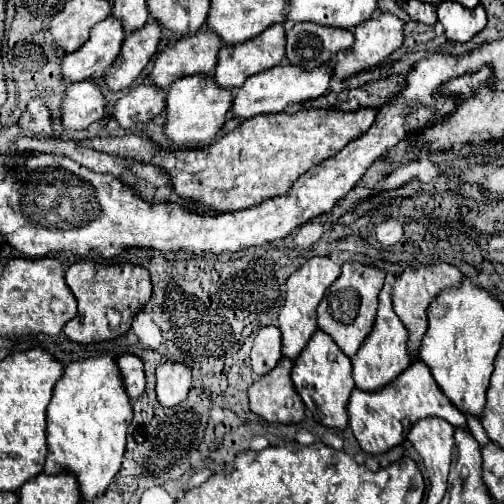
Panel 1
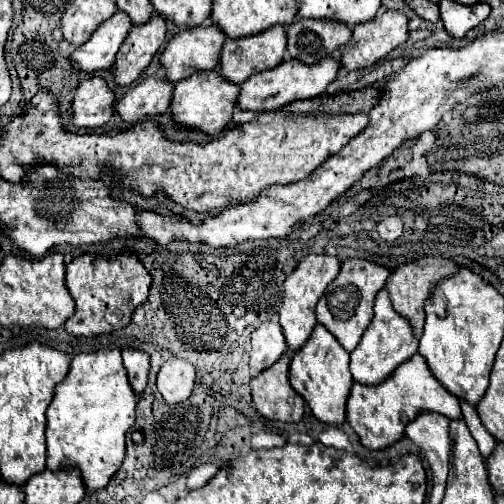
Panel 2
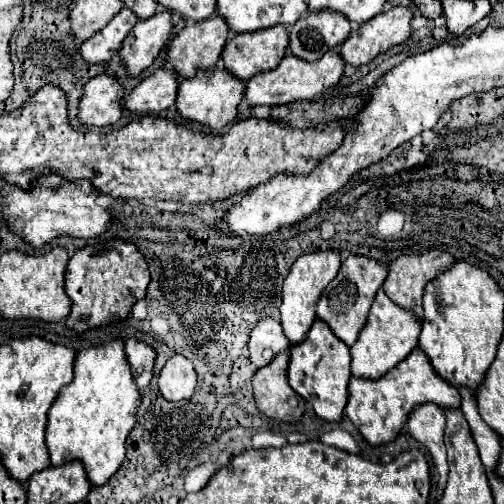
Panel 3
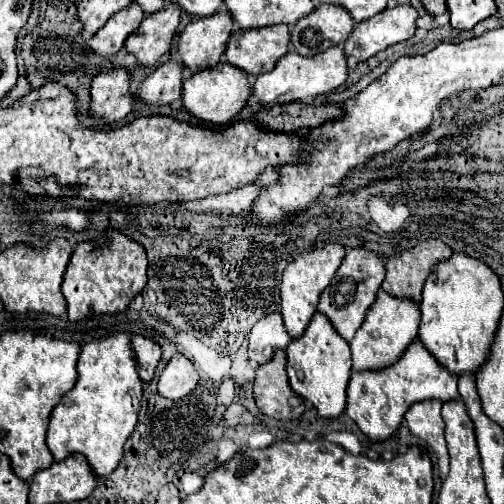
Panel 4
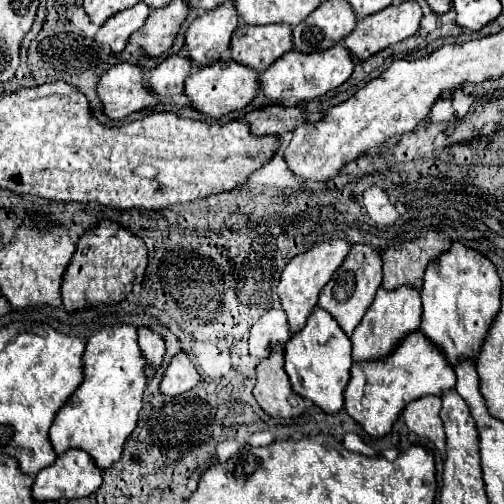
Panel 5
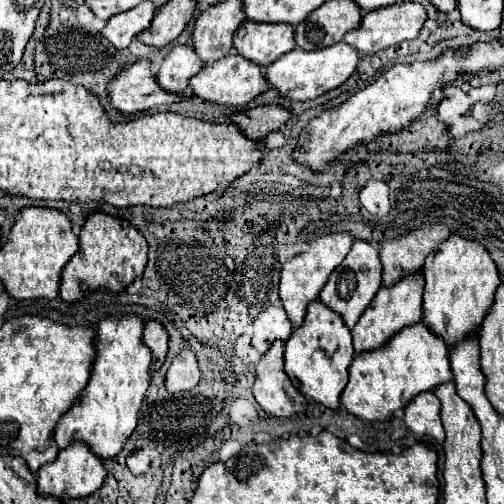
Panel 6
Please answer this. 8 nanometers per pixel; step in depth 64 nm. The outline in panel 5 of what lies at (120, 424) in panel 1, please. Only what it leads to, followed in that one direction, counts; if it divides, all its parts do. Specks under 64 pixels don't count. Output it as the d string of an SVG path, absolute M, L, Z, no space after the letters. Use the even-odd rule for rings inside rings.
M118 324L110 328L100 328L88 342L86 354L84 354L84 382L82 386L70 396L70 400L62 406L62 410L56 414L54 424L50 428L50 440L56 450L56 454L66 452L68 448L82 448L86 450L94 462L106 470L112 462L120 460L122 446L126 438L132 434L138 422L138 414L142 408L142 394L146 390L146 374L144 374L144 354L138 346L138 332L132 324Z

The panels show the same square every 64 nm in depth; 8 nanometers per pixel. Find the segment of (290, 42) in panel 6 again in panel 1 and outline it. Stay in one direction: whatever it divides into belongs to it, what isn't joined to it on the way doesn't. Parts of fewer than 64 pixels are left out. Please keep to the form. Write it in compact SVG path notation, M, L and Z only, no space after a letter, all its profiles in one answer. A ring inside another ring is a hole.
M274 24L272 28L264 30L260 36L244 44L234 44L234 46L224 44L218 54L218 66L216 66L214 78L222 88L240 88L248 76L254 76L262 70L278 66L284 60L284 46L286 46L286 36L284 36L282 24Z

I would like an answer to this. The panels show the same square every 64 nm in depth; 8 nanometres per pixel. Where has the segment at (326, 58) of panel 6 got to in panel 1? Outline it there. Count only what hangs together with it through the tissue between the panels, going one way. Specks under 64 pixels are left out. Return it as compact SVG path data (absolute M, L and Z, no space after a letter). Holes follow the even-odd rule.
M288 62L278 64L270 70L254 74L236 90L232 112L234 112L234 116L244 118L244 120L258 116L258 114L282 112L290 104L302 104L306 100L322 96L328 90L330 78L332 78L332 66L330 64L320 64L320 68L316 68L312 72L304 72L302 68L296 68L296 64L288 64Z

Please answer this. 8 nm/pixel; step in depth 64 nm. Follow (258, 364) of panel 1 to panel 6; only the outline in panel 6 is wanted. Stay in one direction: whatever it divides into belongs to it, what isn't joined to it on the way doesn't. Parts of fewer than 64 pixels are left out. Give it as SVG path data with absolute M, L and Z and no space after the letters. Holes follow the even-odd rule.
M268 306L264 308L256 320L254 320L254 334L252 334L252 346L264 354L274 340L288 340L292 334L292 324L286 316L286 310L282 306Z

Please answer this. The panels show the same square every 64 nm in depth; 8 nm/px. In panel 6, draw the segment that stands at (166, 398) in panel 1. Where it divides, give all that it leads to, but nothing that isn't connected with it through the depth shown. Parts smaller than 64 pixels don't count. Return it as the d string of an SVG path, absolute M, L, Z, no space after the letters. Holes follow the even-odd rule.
M182 350L170 364L166 374L166 390L168 392L182 392L192 390L200 382L200 368L196 354L192 350Z

